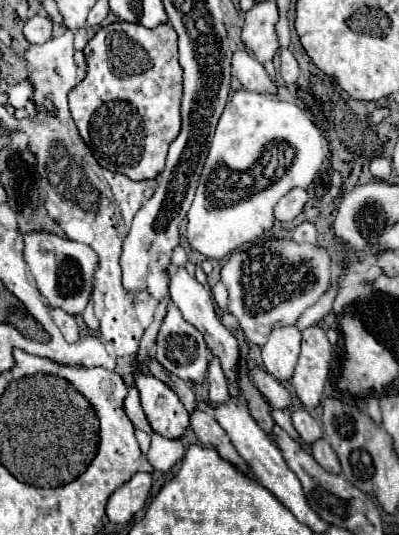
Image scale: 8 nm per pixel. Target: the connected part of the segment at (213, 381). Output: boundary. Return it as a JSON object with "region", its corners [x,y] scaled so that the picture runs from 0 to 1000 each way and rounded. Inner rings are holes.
{"region":[[[534,662],[524,665],[524,748],[529,751],[564,751],[574,744],[574,725],[569,725],[569,707],[559,699],[559,688],[549,684],[549,669]]]}

